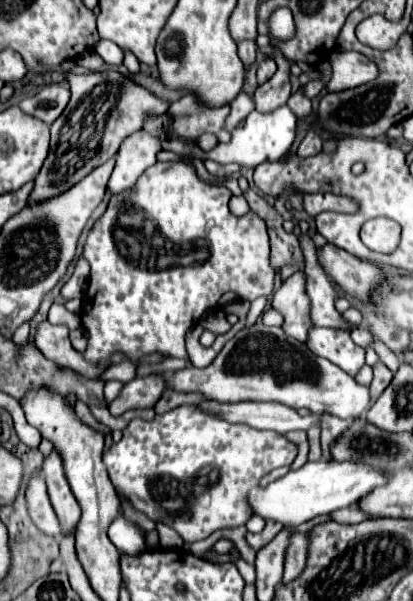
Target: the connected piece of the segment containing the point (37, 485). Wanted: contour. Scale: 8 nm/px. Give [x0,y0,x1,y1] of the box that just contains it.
[25,472,61,534]

